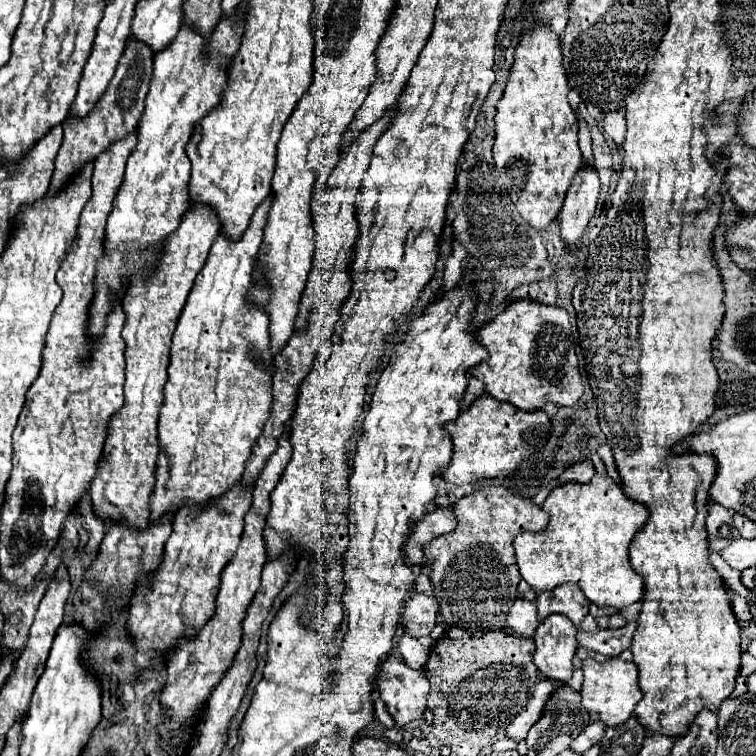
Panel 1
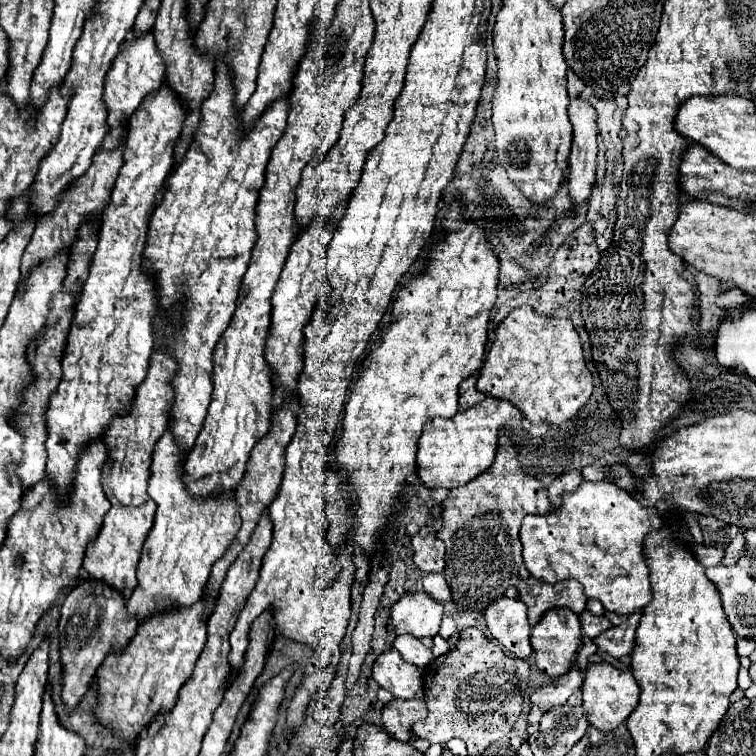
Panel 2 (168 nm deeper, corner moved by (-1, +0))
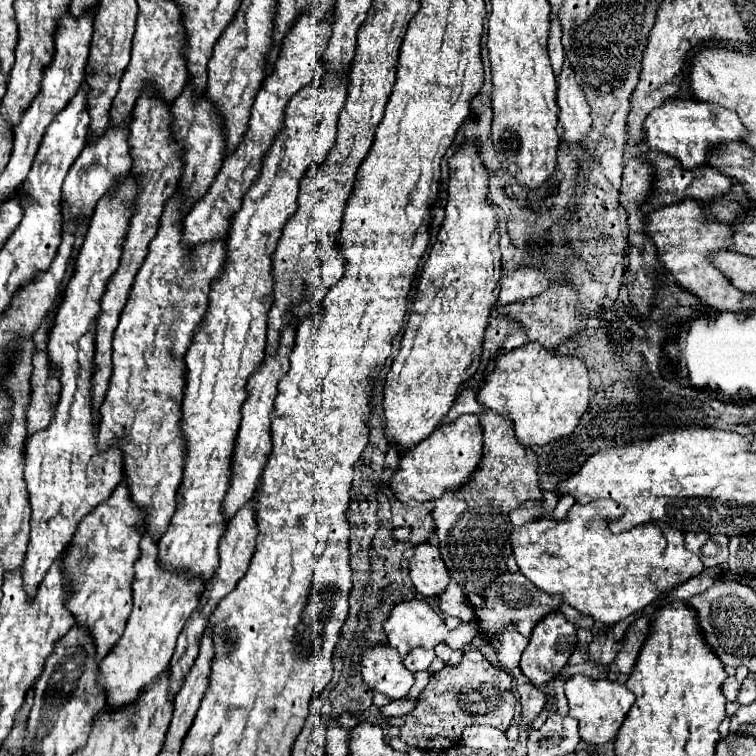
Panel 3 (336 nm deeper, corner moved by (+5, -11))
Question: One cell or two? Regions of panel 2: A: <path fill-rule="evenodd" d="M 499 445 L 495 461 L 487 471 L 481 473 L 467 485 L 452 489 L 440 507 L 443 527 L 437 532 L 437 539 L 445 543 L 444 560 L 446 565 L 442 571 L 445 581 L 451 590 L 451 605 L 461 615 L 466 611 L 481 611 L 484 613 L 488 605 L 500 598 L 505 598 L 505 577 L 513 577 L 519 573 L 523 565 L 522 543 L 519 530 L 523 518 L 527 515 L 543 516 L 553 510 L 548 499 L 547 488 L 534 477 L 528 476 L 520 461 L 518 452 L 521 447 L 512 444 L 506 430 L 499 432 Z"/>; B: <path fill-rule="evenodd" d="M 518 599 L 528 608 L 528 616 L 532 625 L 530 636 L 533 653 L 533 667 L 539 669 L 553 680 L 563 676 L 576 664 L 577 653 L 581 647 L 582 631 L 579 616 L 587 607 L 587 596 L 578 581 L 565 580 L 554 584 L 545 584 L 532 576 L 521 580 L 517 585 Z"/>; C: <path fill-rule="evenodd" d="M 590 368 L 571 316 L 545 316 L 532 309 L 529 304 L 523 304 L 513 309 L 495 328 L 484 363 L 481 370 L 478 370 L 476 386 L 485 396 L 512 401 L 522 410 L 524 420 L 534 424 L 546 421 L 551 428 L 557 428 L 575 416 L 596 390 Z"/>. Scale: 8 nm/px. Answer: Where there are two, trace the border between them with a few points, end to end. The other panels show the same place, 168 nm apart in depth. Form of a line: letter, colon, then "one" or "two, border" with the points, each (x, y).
A: one
B: two, border (577, 616), (569, 608), (553, 607), (547, 610), (532, 626)
C: one

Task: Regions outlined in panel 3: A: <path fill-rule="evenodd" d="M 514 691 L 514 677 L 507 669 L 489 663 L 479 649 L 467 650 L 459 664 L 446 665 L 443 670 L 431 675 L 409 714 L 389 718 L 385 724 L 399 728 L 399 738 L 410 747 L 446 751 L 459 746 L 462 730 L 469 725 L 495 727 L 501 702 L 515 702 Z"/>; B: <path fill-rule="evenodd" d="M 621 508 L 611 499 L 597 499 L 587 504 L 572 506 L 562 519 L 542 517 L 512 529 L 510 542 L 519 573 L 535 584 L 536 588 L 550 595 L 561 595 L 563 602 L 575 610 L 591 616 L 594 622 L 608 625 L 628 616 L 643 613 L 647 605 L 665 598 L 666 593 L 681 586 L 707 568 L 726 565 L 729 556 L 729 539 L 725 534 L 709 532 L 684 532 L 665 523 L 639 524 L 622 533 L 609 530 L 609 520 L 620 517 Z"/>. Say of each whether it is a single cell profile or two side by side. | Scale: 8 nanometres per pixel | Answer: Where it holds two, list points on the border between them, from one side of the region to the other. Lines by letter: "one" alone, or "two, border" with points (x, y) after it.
A: one
B: two, border (684, 533), (685, 545), (700, 559), (704, 568)

